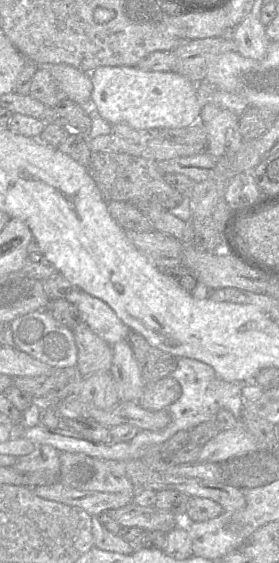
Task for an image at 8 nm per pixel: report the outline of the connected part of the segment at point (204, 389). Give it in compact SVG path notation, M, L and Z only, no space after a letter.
M177 358L176 369L170 374L170 377L176 380L181 387L181 396L166 409L171 417L170 423L160 431L139 431L129 441L133 446L162 446L180 430L190 431L203 422L216 421L216 415L221 409L230 411L236 418L242 416L245 402L241 394L242 384L221 380L208 364L190 358Z

